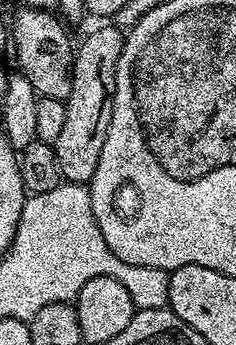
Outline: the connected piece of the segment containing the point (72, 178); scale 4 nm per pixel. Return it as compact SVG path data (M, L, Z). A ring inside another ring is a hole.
M115 24L92 30L75 47L73 56L73 86L67 101L66 121L62 124L62 136L54 144L61 179L65 182L91 183L94 168L98 168L98 156L102 156L102 144L106 144L106 132L110 128L112 94L116 91L118 60L126 34Z

